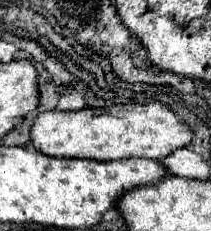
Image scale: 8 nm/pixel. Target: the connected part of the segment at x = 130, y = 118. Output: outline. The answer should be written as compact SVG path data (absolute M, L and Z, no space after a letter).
M116 104L112 110L82 108L74 112L50 110L36 116L30 128L30 144L34 150L56 158L164 158L178 148L188 146L192 130L162 104Z

